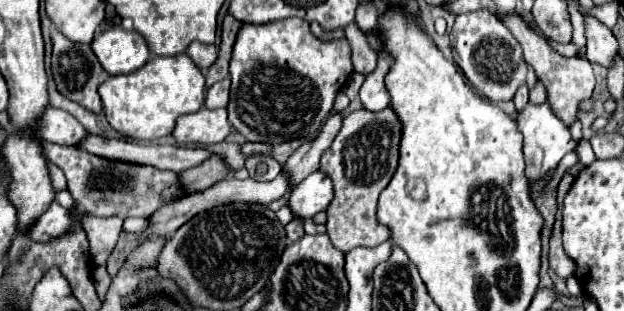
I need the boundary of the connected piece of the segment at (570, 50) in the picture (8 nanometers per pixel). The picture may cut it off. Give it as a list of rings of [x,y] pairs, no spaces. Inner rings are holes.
[[[546,38],[546,42],[556,50],[556,52],[560,52],[560,56],[566,56],[566,58],[572,58],[572,56],[578,56],[578,52],[580,52],[580,48],[572,42],[572,44],[556,44],[556,42],[550,42],[548,38]]]

